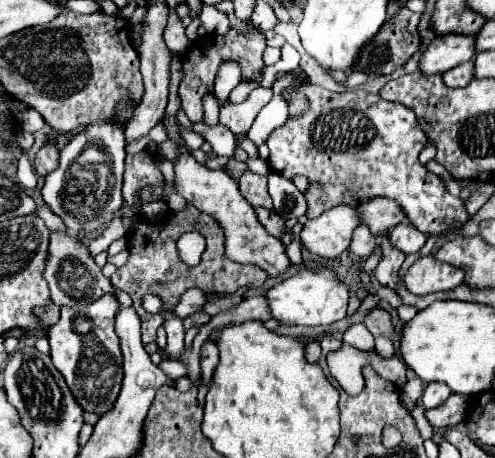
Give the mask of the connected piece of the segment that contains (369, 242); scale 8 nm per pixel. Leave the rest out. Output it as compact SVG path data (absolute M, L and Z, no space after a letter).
M358 225L352 233L352 243L350 243L350 249L356 257L360 259L368 259L370 253L374 251L378 239L366 229L366 225Z

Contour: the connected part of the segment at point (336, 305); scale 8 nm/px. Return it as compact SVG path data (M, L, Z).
M322 269L320 273L316 271L300 271L274 287L268 289L266 301L268 301L268 311L272 319L284 323L284 325L306 325L306 327L326 327L332 325L340 319L346 317L346 307L348 307L348 287L340 283L334 275L334 271Z

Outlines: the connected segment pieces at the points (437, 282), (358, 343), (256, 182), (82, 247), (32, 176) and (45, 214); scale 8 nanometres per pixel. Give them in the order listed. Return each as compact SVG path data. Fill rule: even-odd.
M432 255L420 257L406 273L404 283L414 295L428 295L436 291L456 289L464 281L462 269L454 269L452 265L434 261Z
M356 323L356 325L350 325L344 333L344 341L356 349L362 349L362 351L372 351L374 349L374 337L370 335L370 331L362 325L362 323Z
M246 169L242 173L242 179L238 179L238 189L244 195L244 199L252 205L252 207L264 207L274 211L270 195L266 193L266 177L252 173L250 169Z
M60 231L50 233L44 279L48 281L52 301L58 307L76 307L76 305L92 303L106 293L116 295L112 281L104 277L102 269L94 263L94 257L90 255L88 245L78 235L72 235L72 233L60 233Z
M22 153L20 157L20 165L18 165L18 183L26 189L34 189L36 187L36 173L32 169L32 159L30 153Z
M44 203L44 205L40 205L36 211L34 211L34 215L38 215L44 223L46 223L46 227L50 229L50 225L52 225L52 229L66 229L64 225L62 225L62 219L58 217L58 215L54 215L50 209L48 209L48 205Z

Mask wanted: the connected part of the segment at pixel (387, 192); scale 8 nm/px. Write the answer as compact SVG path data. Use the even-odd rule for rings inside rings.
M302 83L298 93L308 99L308 109L274 129L266 145L270 149L268 165L274 173L290 181L296 175L308 179L308 189L304 191L308 219L320 217L336 205L346 203L354 207L362 199L374 197L394 199L410 223L424 235L446 233L470 217L464 203L444 189L444 181L428 173L419 161L428 137L412 109L382 101L364 89L332 93L318 85ZM370 125L374 127L372 141Z

